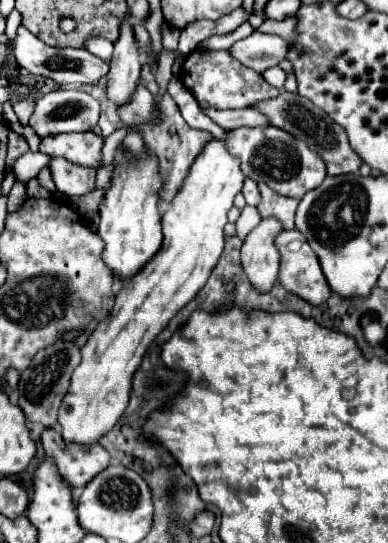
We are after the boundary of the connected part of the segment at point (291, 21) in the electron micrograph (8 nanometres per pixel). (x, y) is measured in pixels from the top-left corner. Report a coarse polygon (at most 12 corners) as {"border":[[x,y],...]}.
{"border":[[296,17],[266,21],[258,31],[280,35],[288,43],[296,39]]}

